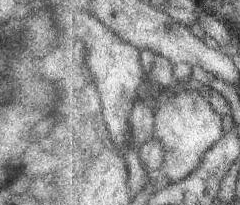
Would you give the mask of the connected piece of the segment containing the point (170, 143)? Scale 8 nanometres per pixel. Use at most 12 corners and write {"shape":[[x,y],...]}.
{"shape":[[177,82],[153,137],[170,182],[192,175],[224,137],[222,114]]}

